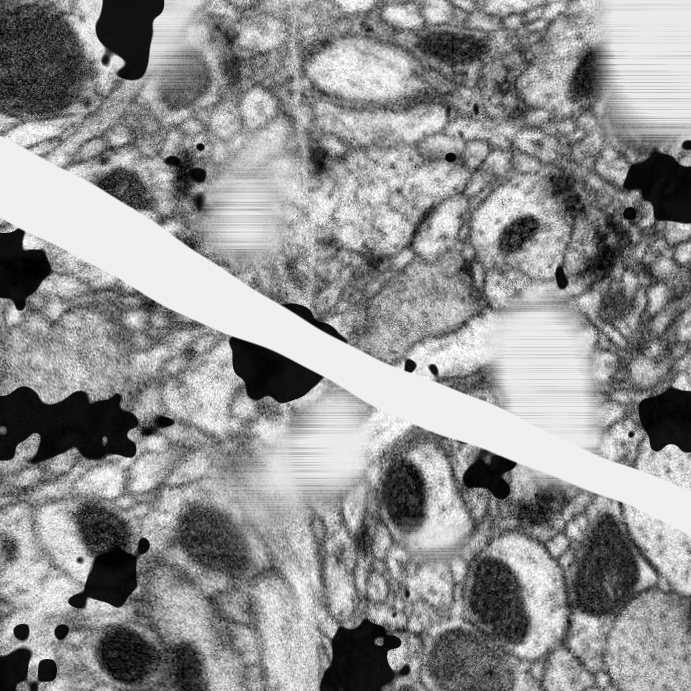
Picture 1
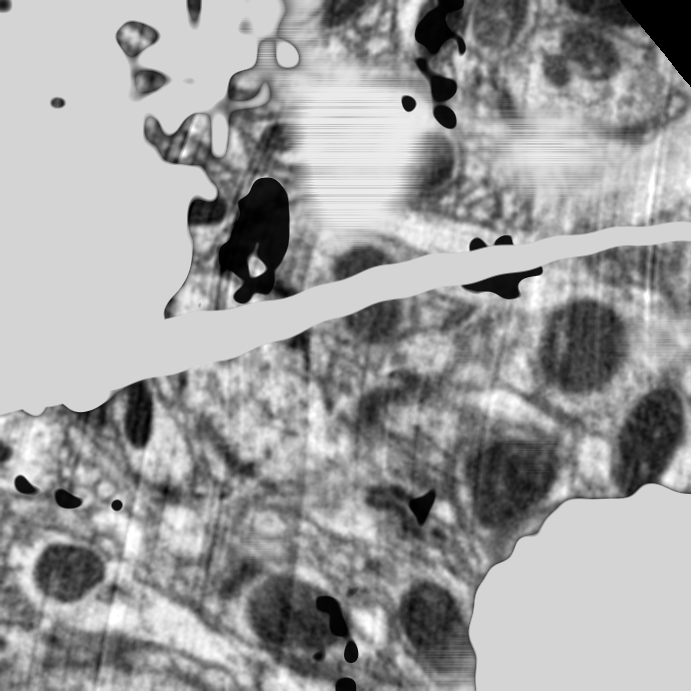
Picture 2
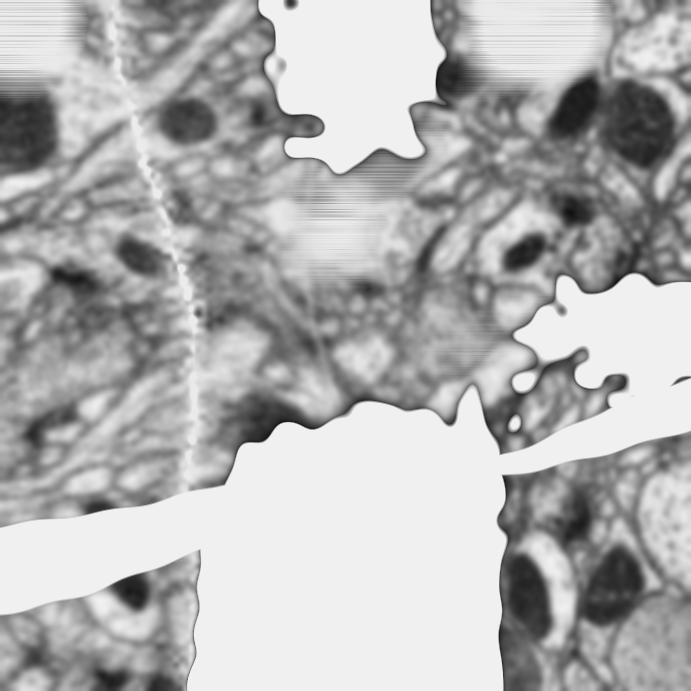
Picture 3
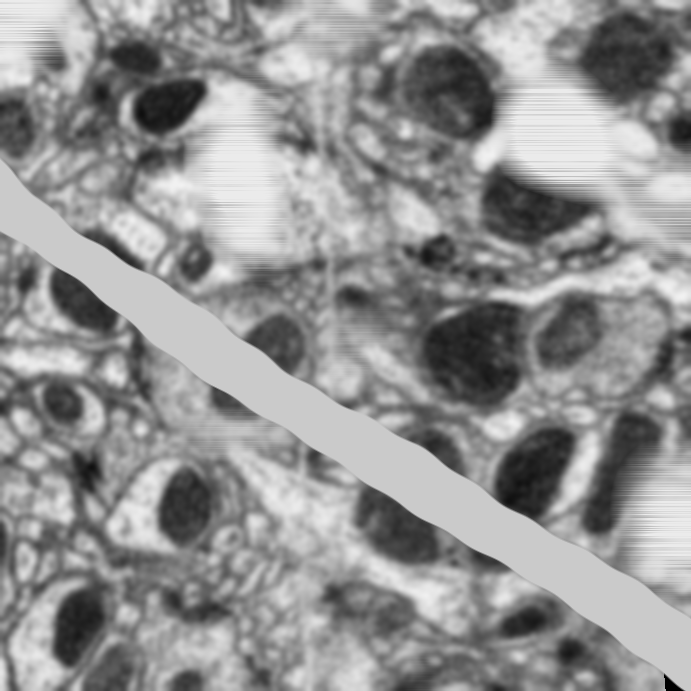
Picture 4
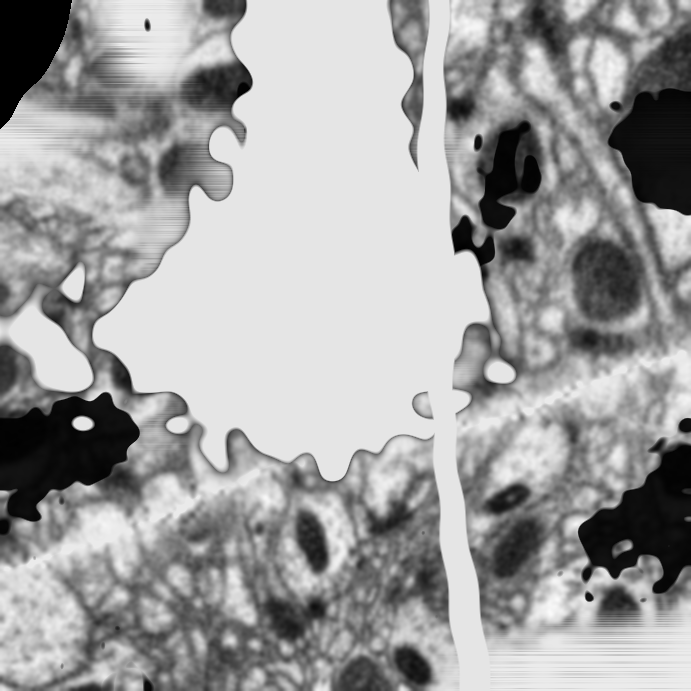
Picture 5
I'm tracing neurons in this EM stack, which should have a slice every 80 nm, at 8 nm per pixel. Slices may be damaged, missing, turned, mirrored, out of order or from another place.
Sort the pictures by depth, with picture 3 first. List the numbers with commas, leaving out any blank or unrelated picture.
3, 1, 5, 2, 4

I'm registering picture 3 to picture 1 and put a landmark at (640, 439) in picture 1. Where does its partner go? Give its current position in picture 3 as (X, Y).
(643, 484)

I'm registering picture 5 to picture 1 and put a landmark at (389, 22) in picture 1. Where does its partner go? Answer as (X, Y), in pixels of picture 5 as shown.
(581, 490)

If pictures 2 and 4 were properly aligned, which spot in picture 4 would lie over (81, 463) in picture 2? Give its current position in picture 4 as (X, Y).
(192, 24)

